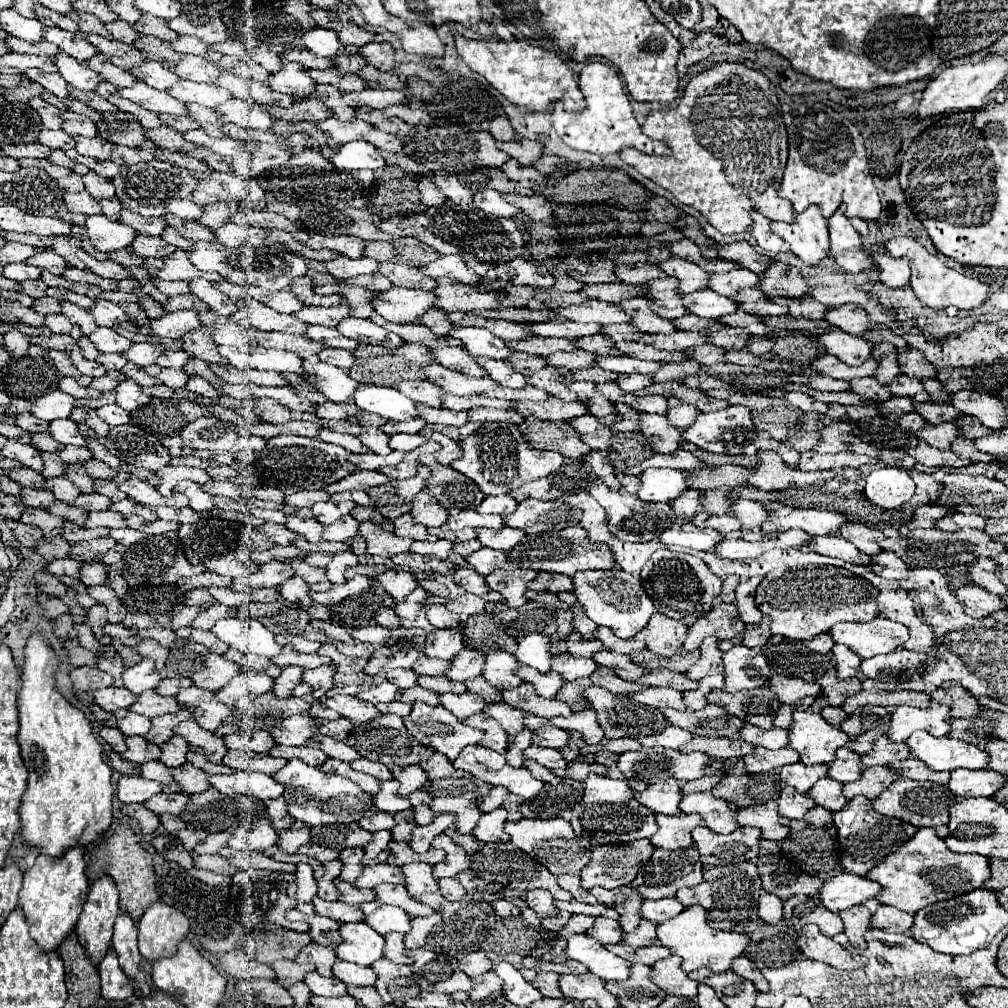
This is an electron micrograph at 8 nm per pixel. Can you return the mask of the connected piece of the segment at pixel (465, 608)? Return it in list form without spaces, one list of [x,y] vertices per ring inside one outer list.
[[[487,592],[487,594],[479,594],[479,596],[477,594],[461,594],[459,598],[449,600],[447,608],[457,612],[465,622],[467,618],[481,614],[485,610],[487,602],[503,602],[503,598],[497,592]]]

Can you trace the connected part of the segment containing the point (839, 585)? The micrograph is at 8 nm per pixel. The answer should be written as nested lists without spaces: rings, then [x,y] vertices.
[[[809,564],[797,570],[773,570],[757,588],[757,606],[771,616],[771,632],[793,640],[809,640],[829,632],[837,622],[871,622],[881,614],[877,606],[877,588],[865,578],[847,572],[841,566]]]

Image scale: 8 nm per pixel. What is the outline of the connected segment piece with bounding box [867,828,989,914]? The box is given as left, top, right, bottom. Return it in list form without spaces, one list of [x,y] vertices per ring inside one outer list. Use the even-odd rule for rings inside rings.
[[[921,828],[907,844],[889,854],[867,876],[883,886],[883,892],[877,896],[881,904],[915,914],[933,902],[983,888],[985,880],[989,880],[989,860],[979,854],[957,854],[945,846],[945,840],[941,840],[933,828]]]

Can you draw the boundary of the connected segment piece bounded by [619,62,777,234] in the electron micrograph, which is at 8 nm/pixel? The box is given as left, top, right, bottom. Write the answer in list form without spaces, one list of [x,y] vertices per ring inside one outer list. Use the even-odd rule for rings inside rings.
[[[717,62],[689,80],[689,84],[683,90],[683,96],[679,98],[677,108],[651,110],[645,116],[643,134],[647,134],[649,138],[663,140],[671,148],[669,156],[641,154],[639,150],[633,148],[625,148],[619,152],[623,162],[633,166],[645,178],[651,178],[655,184],[673,192],[681,204],[689,204],[695,210],[699,210],[723,234],[751,230],[753,222],[749,218],[749,210],[751,208],[757,210],[757,204],[749,202],[749,190],[745,190],[745,186],[733,186],[733,182],[729,182],[729,174],[725,174],[725,166],[721,166],[721,162],[717,162],[717,158],[713,158],[709,150],[701,150],[701,146],[697,146],[697,138],[693,138],[693,122],[689,120],[689,114],[693,114],[693,102],[697,102],[697,86],[701,86],[701,82],[713,82],[721,78],[721,74],[735,74],[735,72],[745,74],[745,78],[749,78],[749,82],[753,82],[753,86],[757,86],[761,94],[769,94],[769,98],[777,98],[769,78],[763,72],[749,68],[743,62]]]

